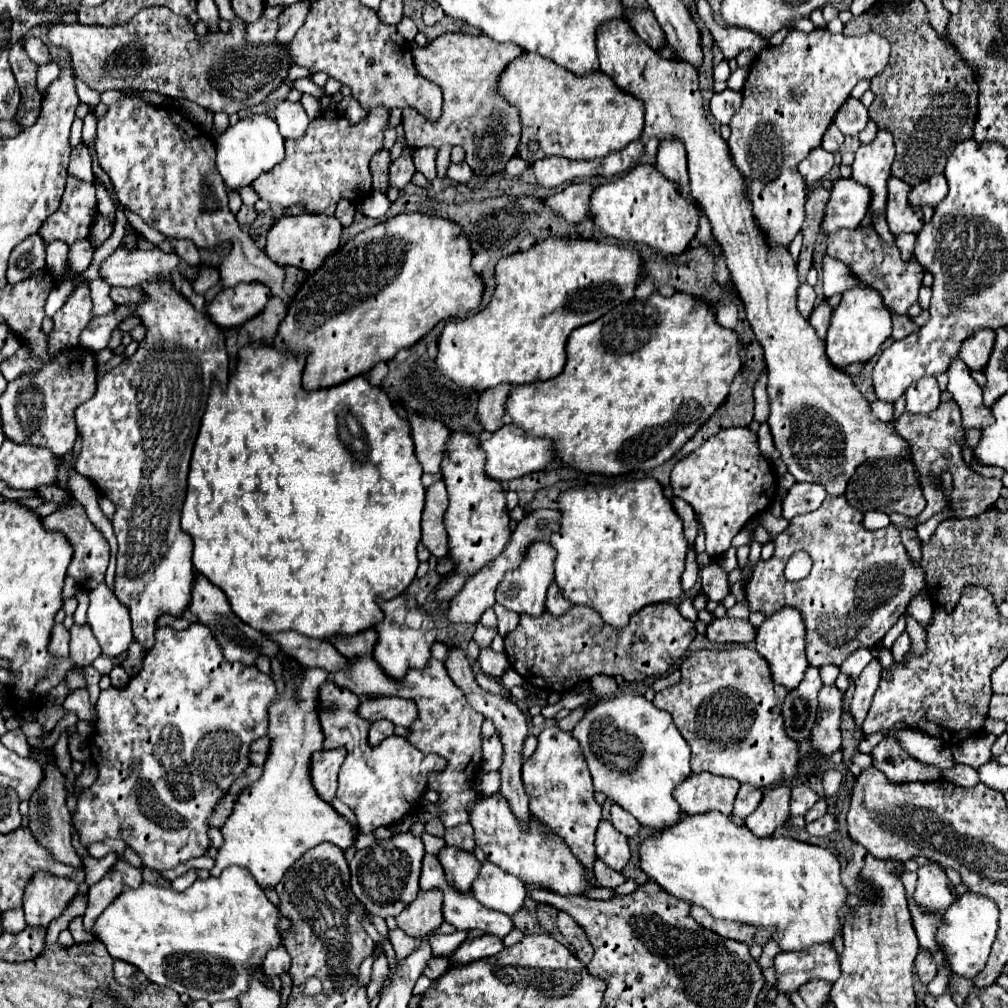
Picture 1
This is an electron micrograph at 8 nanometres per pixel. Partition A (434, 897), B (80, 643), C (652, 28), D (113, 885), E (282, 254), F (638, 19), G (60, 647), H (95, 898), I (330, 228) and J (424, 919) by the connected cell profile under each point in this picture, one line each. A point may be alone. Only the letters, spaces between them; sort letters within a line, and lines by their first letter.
A J
B
C F
D H
E I
G

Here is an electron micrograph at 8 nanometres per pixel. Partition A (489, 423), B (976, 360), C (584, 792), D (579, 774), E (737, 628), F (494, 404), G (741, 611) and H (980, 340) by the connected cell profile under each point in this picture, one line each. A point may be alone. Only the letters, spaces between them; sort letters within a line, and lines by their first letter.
A F
B H
C D
E
G

